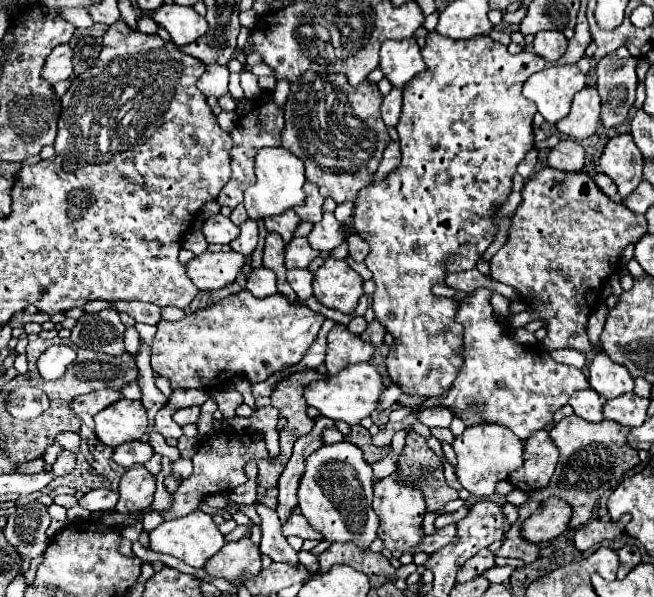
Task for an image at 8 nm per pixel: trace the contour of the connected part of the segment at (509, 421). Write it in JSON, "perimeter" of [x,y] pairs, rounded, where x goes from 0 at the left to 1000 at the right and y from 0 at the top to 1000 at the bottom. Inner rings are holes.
{"perimeter":[[[728,484],[725,494],[703,504],[703,521],[697,528],[697,538],[703,538],[709,544],[709,581],[713,581],[709,611],[706,611],[697,638],[691,642],[688,662],[676,672],[676,678],[694,682],[694,692],[703,695],[713,712],[752,705],[752,709],[780,715],[795,735],[807,735],[817,722],[826,722],[844,709],[847,692],[859,678],[869,675],[869,668],[878,655],[899,652],[902,645],[887,618],[847,608],[835,588],[789,575],[783,568],[783,561],[777,558],[777,551],[752,531],[749,497],[752,497],[749,484]]]}

